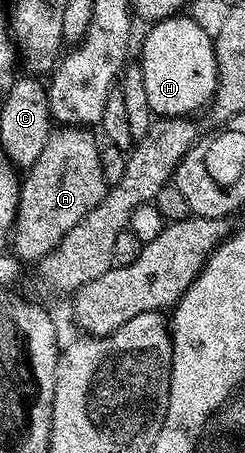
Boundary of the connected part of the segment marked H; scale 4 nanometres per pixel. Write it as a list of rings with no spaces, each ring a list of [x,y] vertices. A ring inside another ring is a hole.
[[[162,18],[148,27],[141,42],[139,64],[143,68],[143,84],[147,87],[147,104],[154,115],[163,118],[180,118],[196,115],[196,110],[204,111],[212,103],[217,90],[217,61],[213,51],[213,38],[193,18]]]

